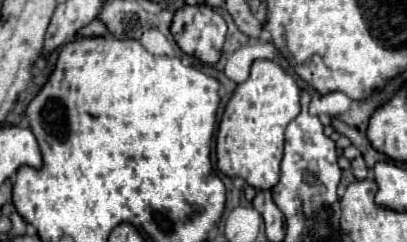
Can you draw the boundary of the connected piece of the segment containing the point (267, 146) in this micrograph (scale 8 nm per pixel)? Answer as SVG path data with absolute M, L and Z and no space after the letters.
M254 61L250 77L230 97L216 137L218 169L228 177L242 177L254 189L272 189L280 179L286 125L300 113L300 89L274 61Z

